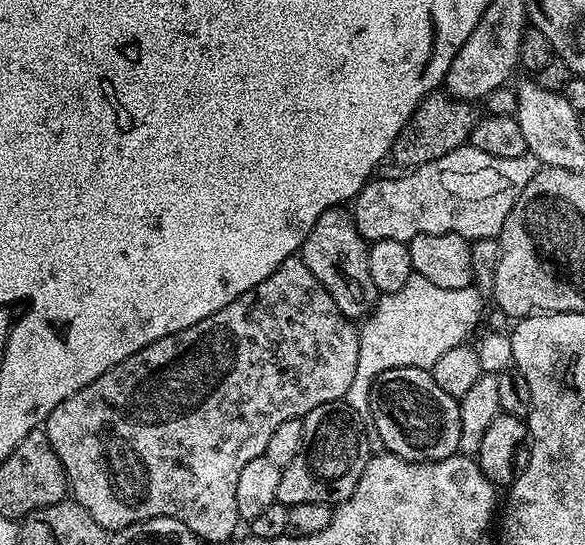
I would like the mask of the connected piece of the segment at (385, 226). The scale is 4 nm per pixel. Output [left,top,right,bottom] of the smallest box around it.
[351,146,541,244]

